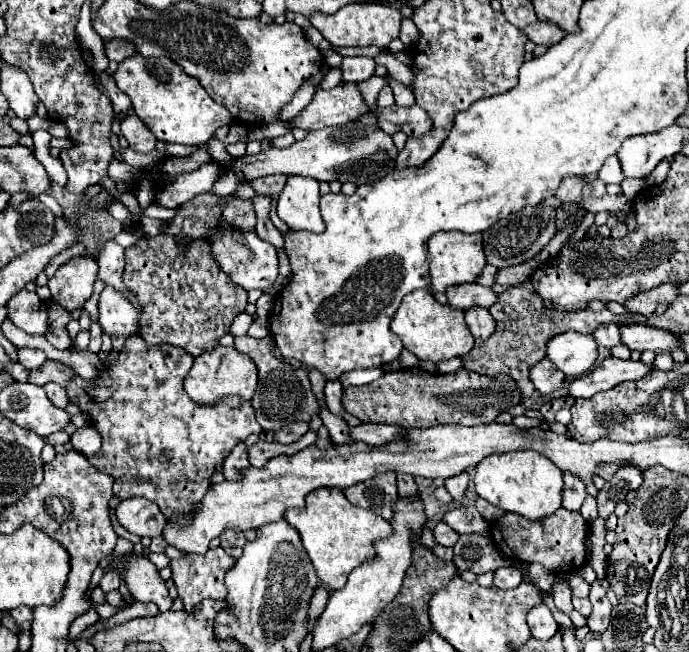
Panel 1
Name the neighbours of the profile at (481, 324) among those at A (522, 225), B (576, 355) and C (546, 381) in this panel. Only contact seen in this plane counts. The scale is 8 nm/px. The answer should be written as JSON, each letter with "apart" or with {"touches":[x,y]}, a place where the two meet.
{"A":"apart","B":"apart","C":"apart"}

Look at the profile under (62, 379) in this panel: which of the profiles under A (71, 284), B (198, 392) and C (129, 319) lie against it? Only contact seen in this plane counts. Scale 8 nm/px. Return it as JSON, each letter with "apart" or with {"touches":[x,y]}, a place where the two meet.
{"A":"apart","B":"apart","C":"apart"}

